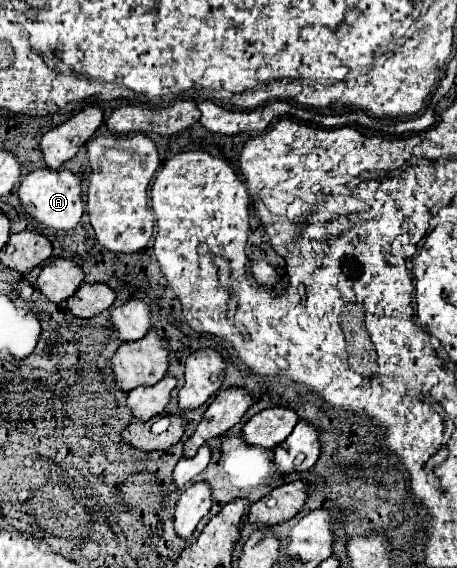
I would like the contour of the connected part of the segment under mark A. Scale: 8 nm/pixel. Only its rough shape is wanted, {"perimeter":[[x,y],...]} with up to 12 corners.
{"perimeter":[[35,170],[19,186],[23,210],[69,232],[83,216],[81,180]]}

